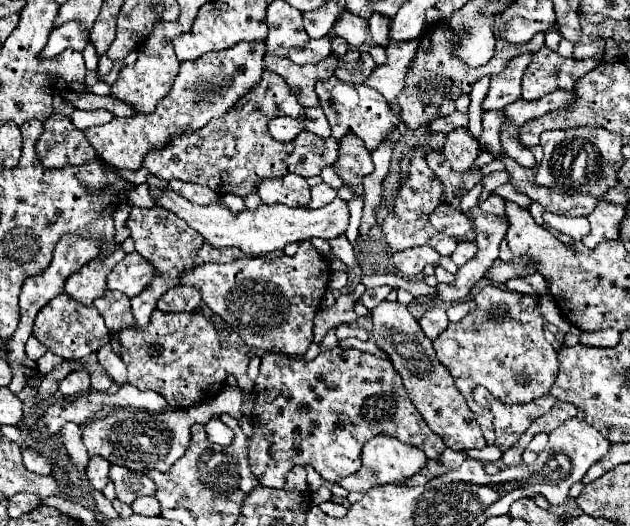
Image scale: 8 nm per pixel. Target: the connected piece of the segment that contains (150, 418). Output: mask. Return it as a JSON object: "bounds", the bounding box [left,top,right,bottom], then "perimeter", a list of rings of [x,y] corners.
{"bounds":[83,387,243,471],"perimeter":[[[225,387],[215,399],[209,399],[185,407],[185,409],[167,409],[165,413],[149,413],[149,411],[129,411],[129,409],[113,409],[103,419],[95,419],[85,427],[83,443],[87,447],[89,457],[99,455],[111,463],[125,465],[129,469],[159,469],[167,471],[183,453],[187,451],[189,439],[191,439],[191,425],[195,423],[206,424],[211,417],[224,413],[241,419],[241,403],[243,403],[243,391],[239,387]]]}

